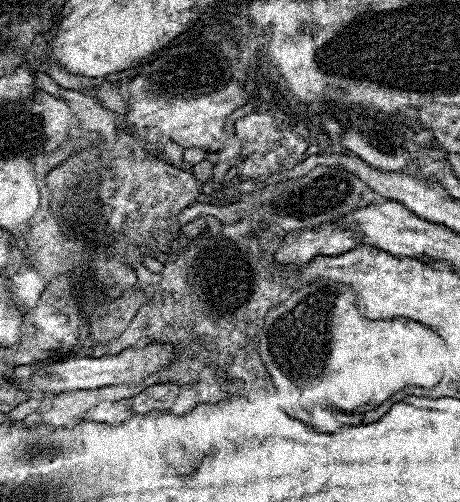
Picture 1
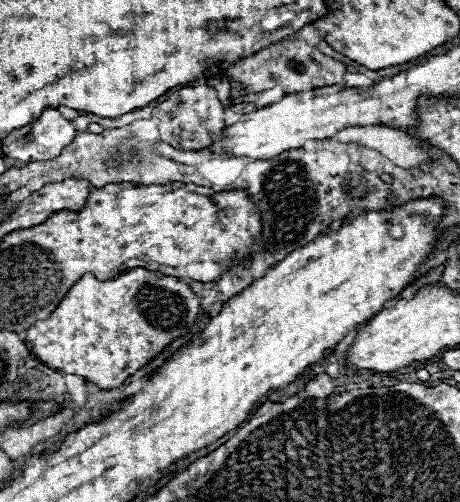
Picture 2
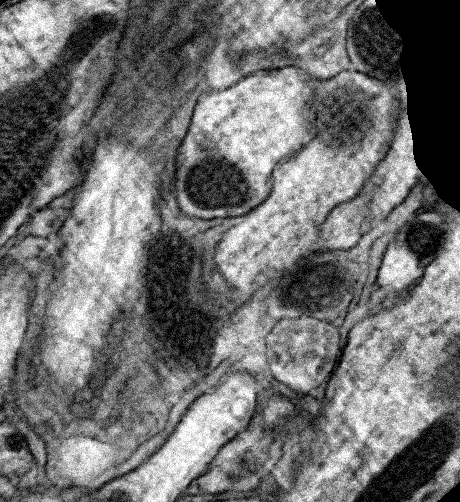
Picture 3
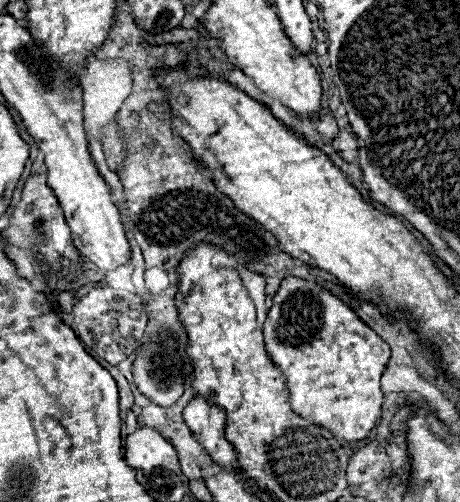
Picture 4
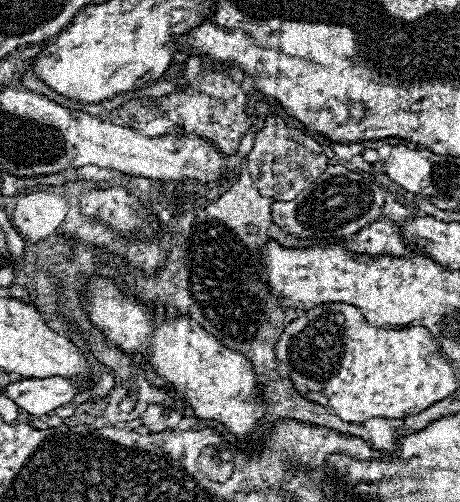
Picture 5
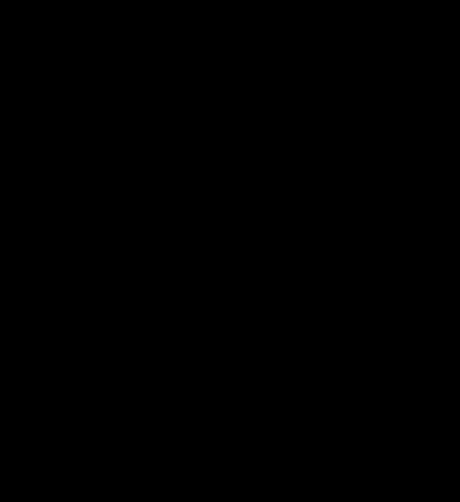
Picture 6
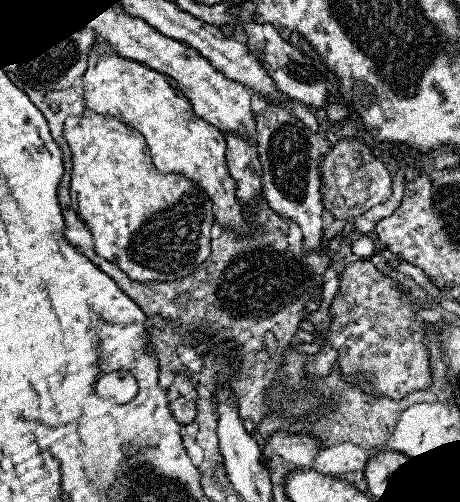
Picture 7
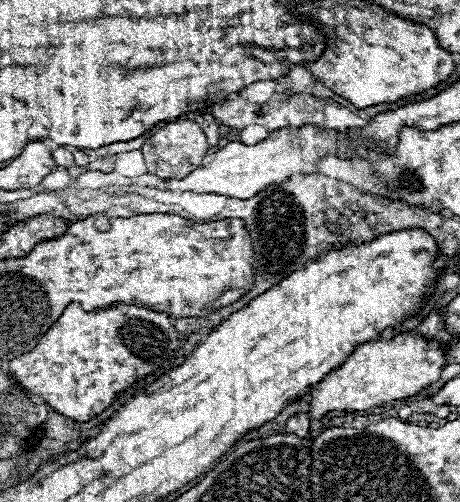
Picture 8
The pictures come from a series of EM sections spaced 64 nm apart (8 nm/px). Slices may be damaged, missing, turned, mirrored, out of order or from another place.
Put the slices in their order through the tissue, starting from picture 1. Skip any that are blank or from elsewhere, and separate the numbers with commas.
1, 7, 5, 3, 4, 2, 8

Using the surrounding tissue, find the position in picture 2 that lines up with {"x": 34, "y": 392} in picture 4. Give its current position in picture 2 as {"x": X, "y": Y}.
{"x": 134, "y": 32}

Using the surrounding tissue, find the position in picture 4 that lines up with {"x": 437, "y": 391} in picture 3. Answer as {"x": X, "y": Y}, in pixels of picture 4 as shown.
{"x": 17, "y": 426}

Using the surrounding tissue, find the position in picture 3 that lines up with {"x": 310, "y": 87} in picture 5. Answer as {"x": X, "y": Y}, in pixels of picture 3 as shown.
{"x": 368, "y": 395}

